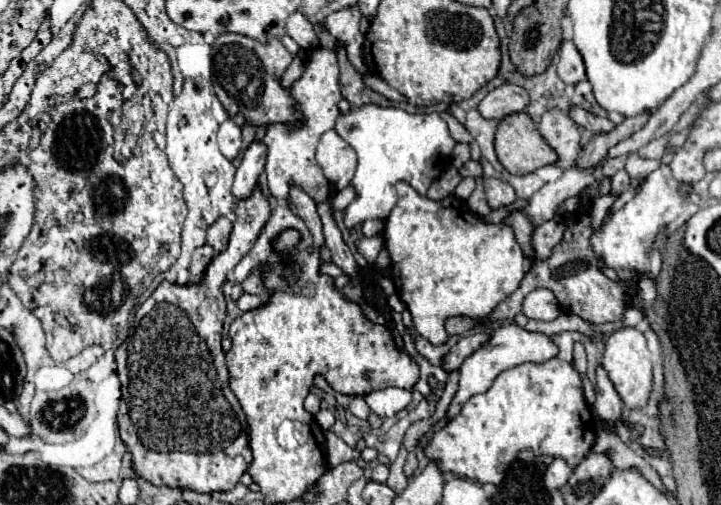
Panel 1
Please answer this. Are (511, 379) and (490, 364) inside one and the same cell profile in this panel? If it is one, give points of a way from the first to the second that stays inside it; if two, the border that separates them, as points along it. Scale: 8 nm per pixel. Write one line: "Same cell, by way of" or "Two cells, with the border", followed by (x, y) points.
Two cells, with the border (461, 411), (462, 406), (472, 396), (489, 390), (494, 380), (502, 372), (515, 368), (520, 364), (546, 362), (546, 360), (556, 357)

